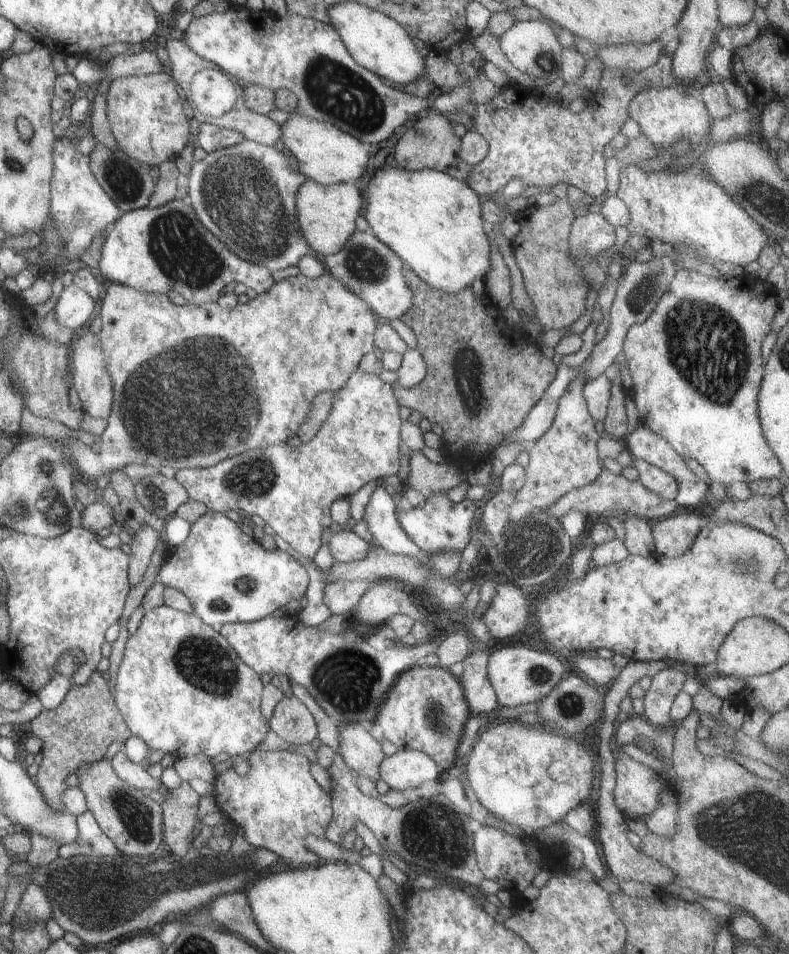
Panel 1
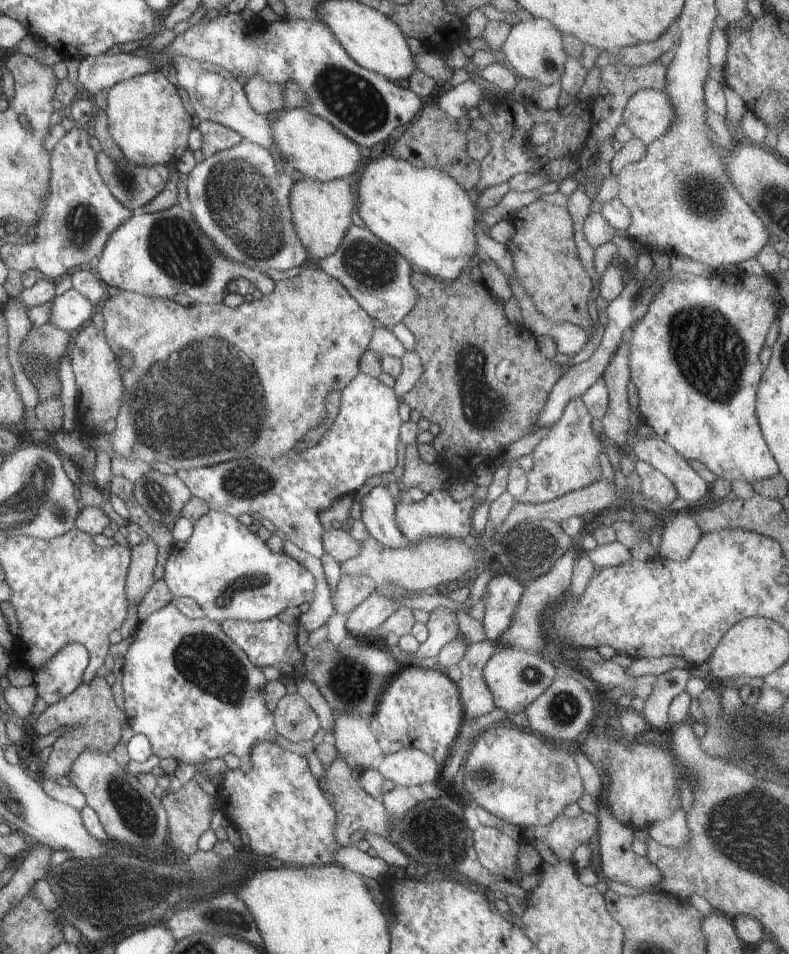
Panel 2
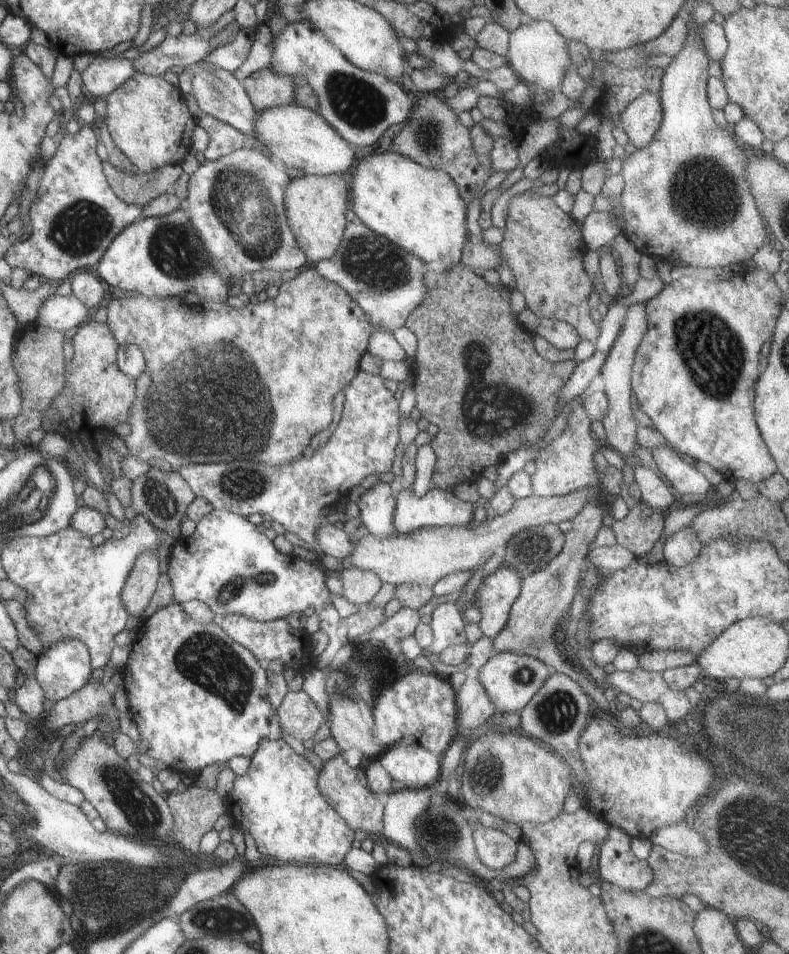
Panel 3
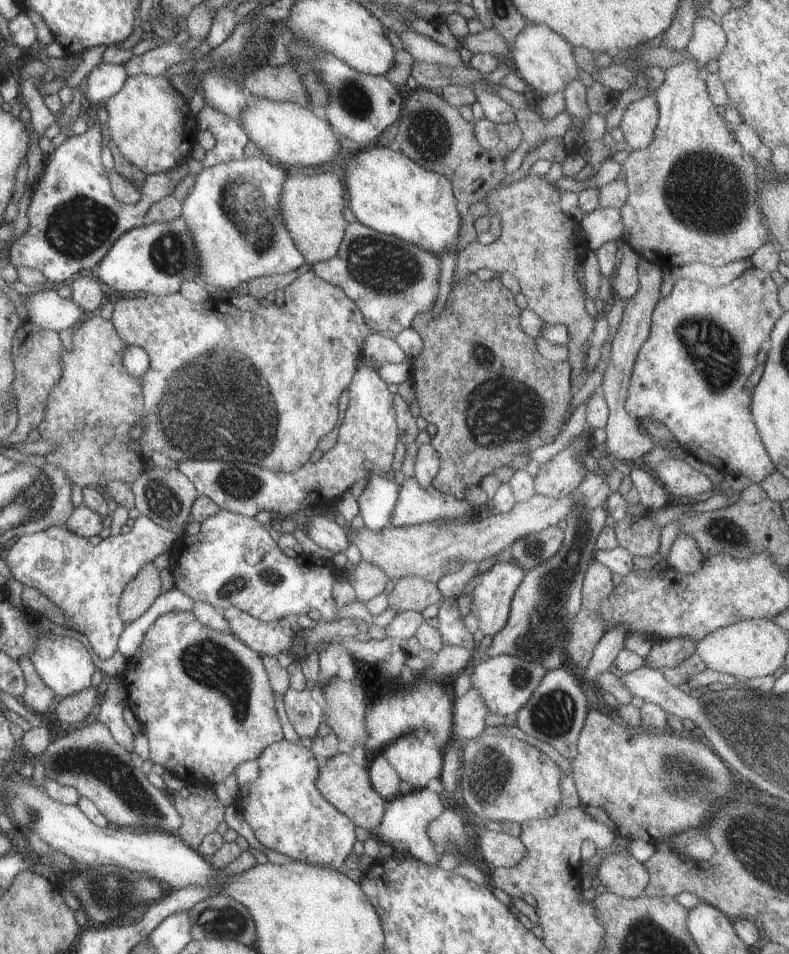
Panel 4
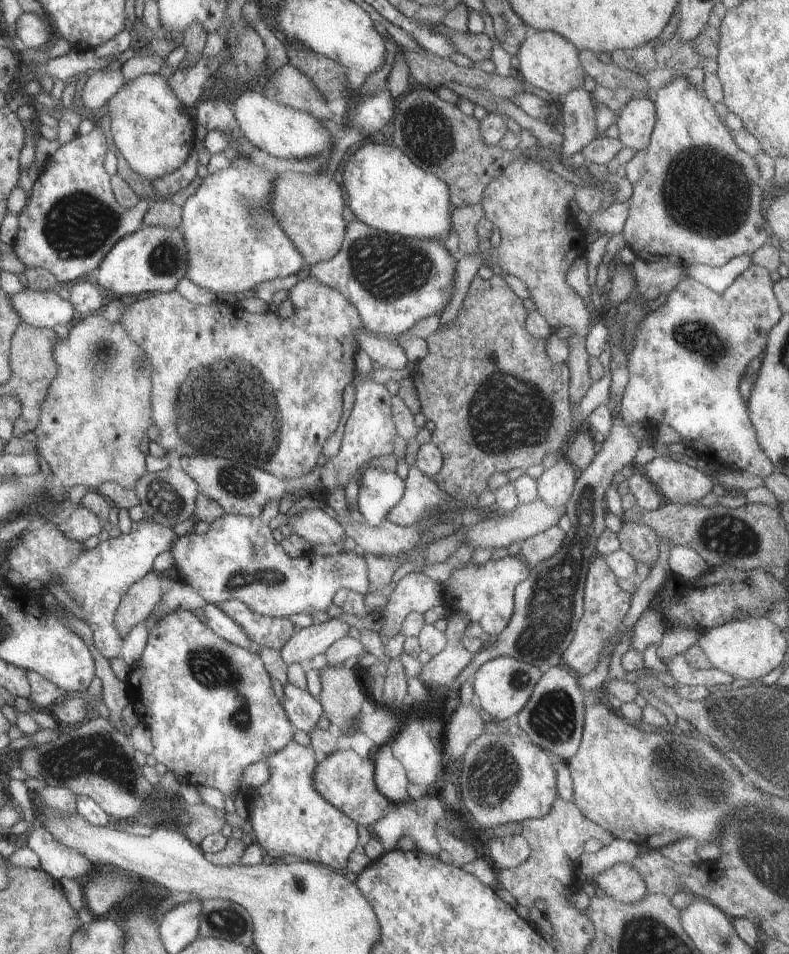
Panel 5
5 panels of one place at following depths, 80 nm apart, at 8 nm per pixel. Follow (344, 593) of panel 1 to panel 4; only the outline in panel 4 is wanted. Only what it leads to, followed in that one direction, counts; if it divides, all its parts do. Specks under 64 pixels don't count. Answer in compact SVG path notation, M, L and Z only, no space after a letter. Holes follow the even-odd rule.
M364 559L356 566L356 570L352 570L344 576L350 581L350 586L354 588L356 601L364 604L370 604L376 596L383 593L389 582L382 568L370 564Z

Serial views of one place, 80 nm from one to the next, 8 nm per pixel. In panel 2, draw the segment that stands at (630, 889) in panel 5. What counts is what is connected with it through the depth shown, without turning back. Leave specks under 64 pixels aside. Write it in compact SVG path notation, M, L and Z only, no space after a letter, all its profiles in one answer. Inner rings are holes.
M604 782L601 798L598 801L598 817L597 822L600 824L599 840L598 840L598 854L600 854L600 868L602 873L608 880L614 880L638 888L638 890L648 889L649 887L656 886L662 882L664 874L662 870L652 864L646 857L638 856L632 850L632 843L635 837L634 831L630 826L623 824L612 814L612 808L606 804L606 796L608 796L608 782Z

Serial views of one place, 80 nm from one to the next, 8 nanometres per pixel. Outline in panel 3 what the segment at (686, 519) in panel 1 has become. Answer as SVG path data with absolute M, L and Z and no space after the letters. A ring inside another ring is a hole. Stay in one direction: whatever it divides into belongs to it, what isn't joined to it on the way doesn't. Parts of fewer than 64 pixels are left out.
M688 524L688 526L684 526L682 530L676 532L676 534L672 534L662 548L666 563L683 568L688 566L698 556L701 543L698 536L696 536L696 532Z

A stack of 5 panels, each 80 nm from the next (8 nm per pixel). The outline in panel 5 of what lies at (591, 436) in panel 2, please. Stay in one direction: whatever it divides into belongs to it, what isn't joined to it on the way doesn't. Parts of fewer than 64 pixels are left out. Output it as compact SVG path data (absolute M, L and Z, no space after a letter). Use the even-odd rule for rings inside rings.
M559 457L552 468L546 468L536 480L538 496L550 506L563 506L570 499L577 478L576 468L565 457Z

